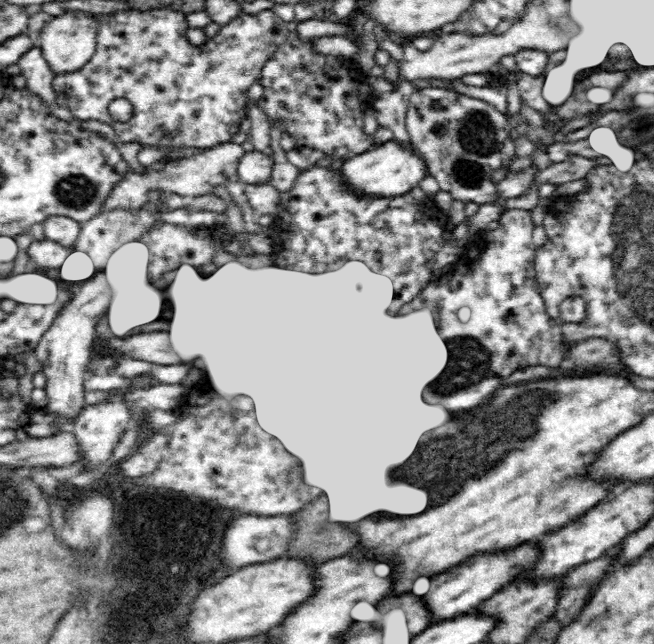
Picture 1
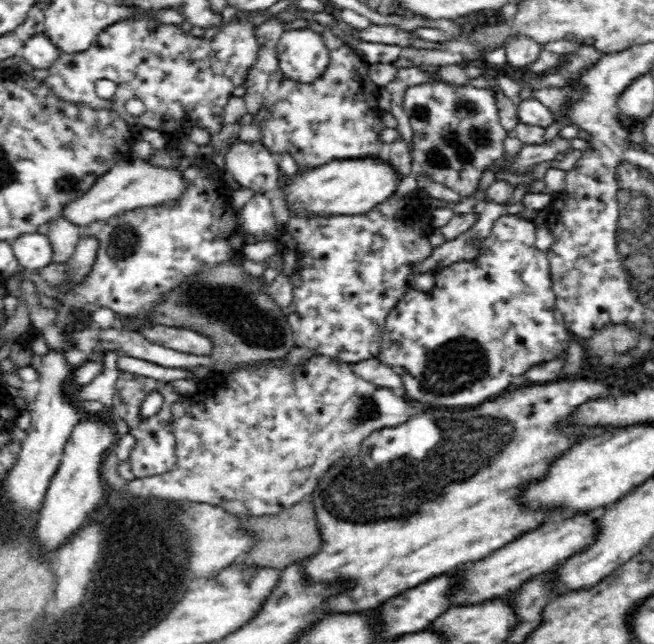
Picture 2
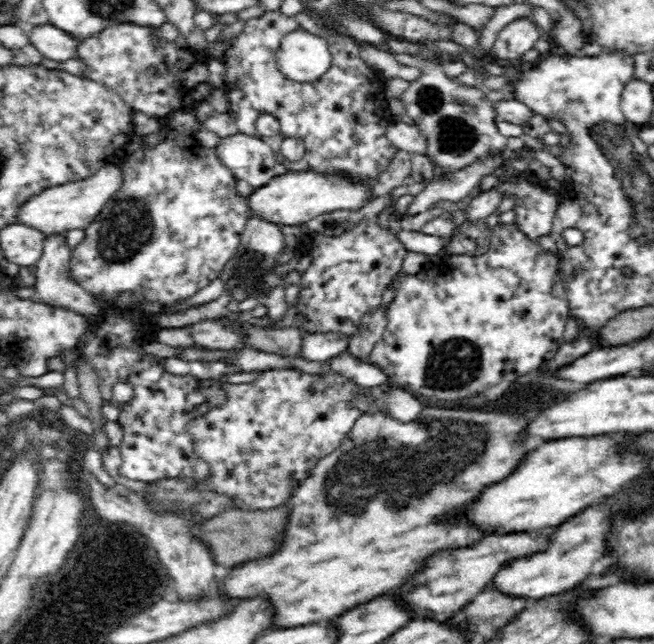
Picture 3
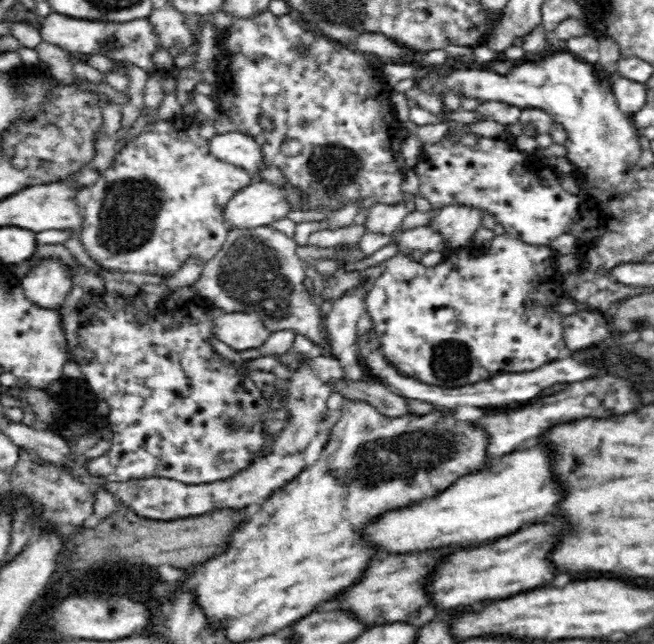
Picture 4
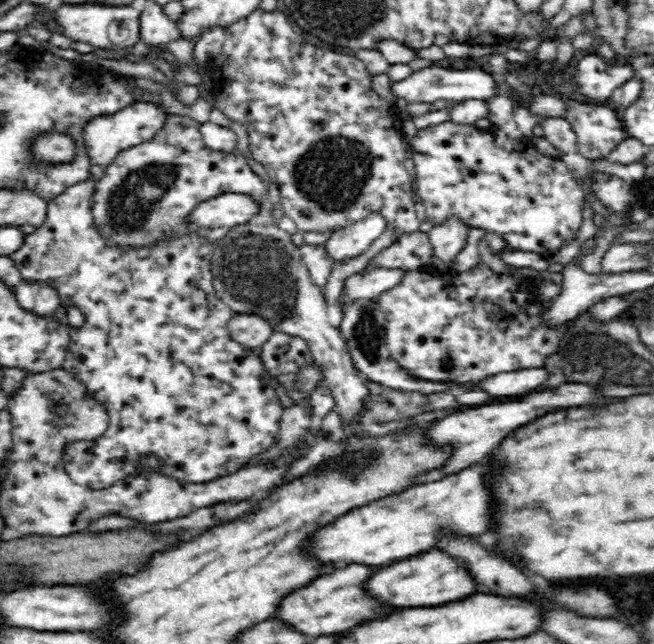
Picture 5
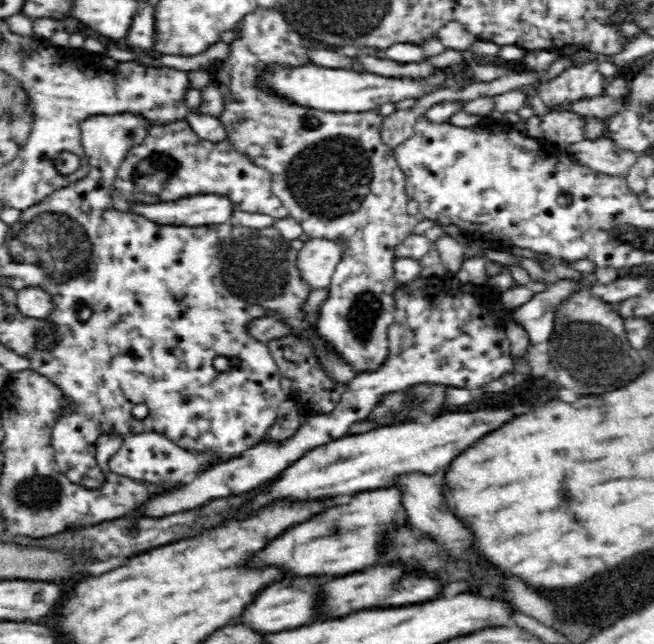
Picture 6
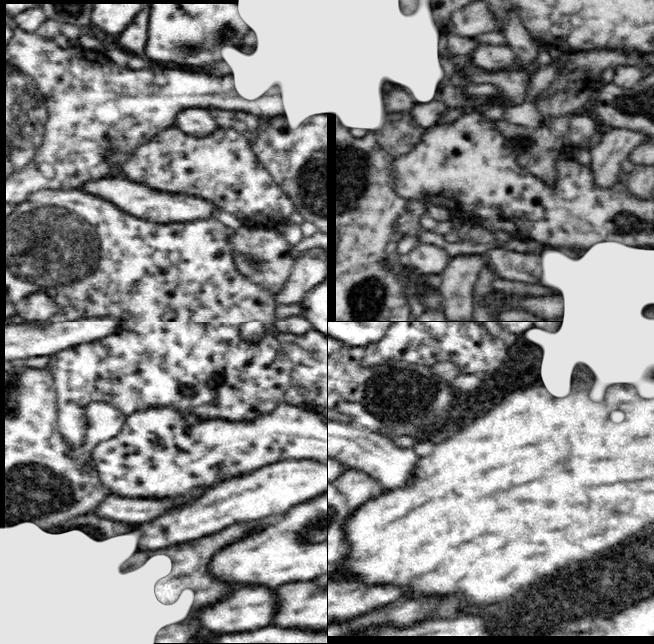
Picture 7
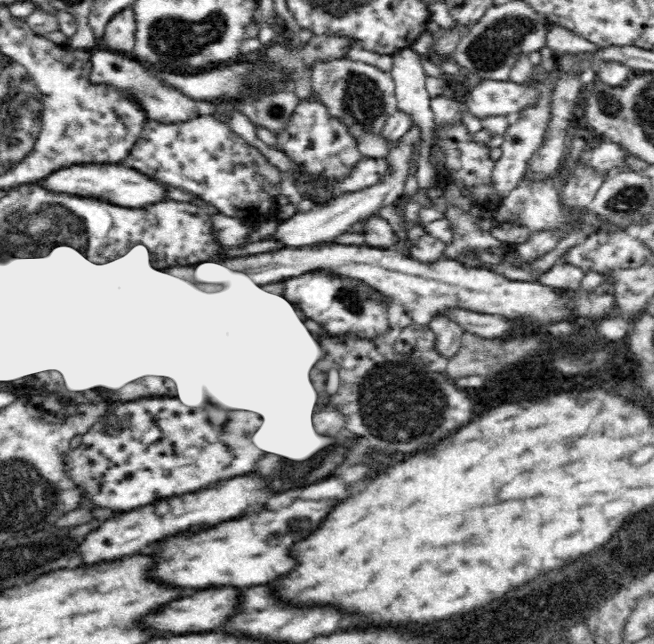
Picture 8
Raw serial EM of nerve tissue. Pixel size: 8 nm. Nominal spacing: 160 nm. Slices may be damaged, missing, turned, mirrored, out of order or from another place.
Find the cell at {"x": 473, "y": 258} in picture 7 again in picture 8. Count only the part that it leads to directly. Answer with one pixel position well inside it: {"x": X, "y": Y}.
{"x": 448, "y": 333}

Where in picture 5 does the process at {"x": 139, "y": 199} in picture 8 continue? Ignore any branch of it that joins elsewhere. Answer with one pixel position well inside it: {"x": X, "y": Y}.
{"x": 228, "y": 211}

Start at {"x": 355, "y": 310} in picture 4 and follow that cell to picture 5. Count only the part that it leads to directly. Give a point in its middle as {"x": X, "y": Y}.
{"x": 369, "y": 285}

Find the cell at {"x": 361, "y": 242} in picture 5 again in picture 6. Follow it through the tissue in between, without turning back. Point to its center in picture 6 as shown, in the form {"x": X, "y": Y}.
{"x": 318, "y": 260}

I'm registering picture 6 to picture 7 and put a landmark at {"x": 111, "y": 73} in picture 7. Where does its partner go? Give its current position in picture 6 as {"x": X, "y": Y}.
{"x": 106, "y": 69}

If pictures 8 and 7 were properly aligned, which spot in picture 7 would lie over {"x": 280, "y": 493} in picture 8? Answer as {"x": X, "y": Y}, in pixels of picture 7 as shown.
{"x": 285, "y": 492}

